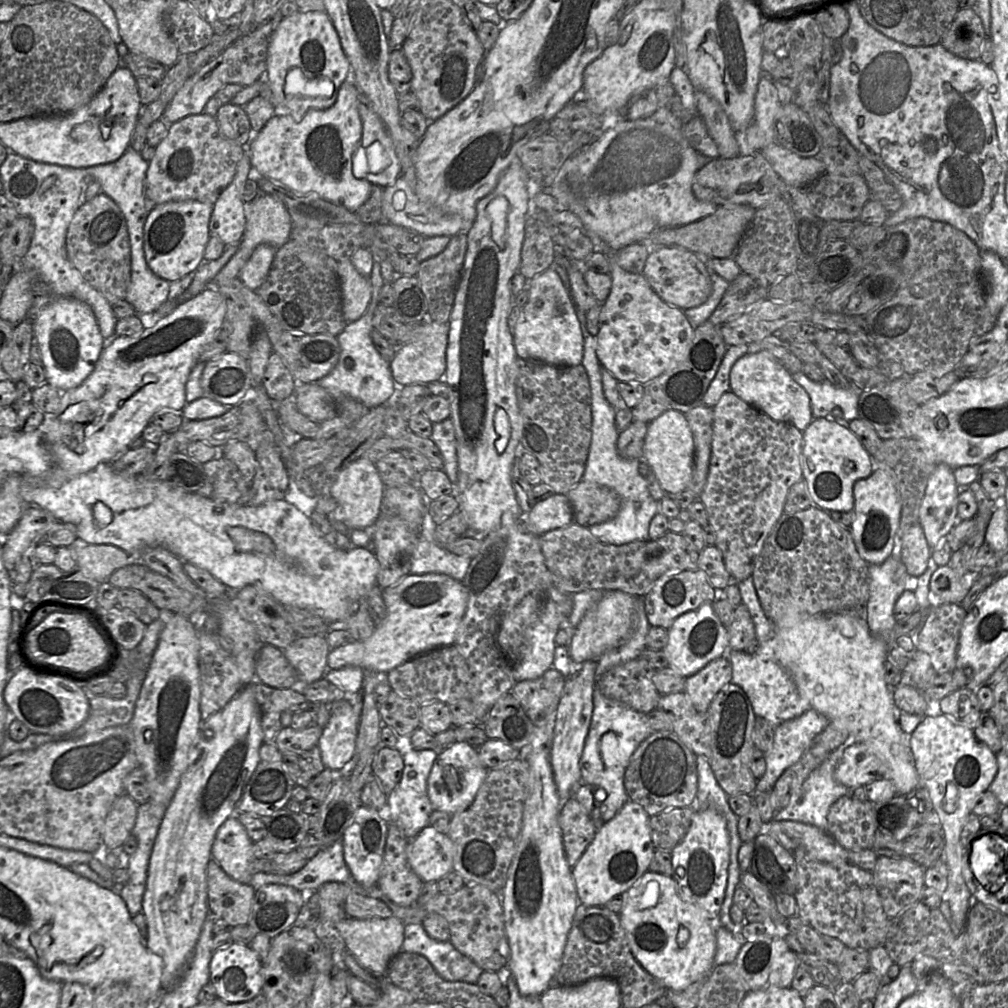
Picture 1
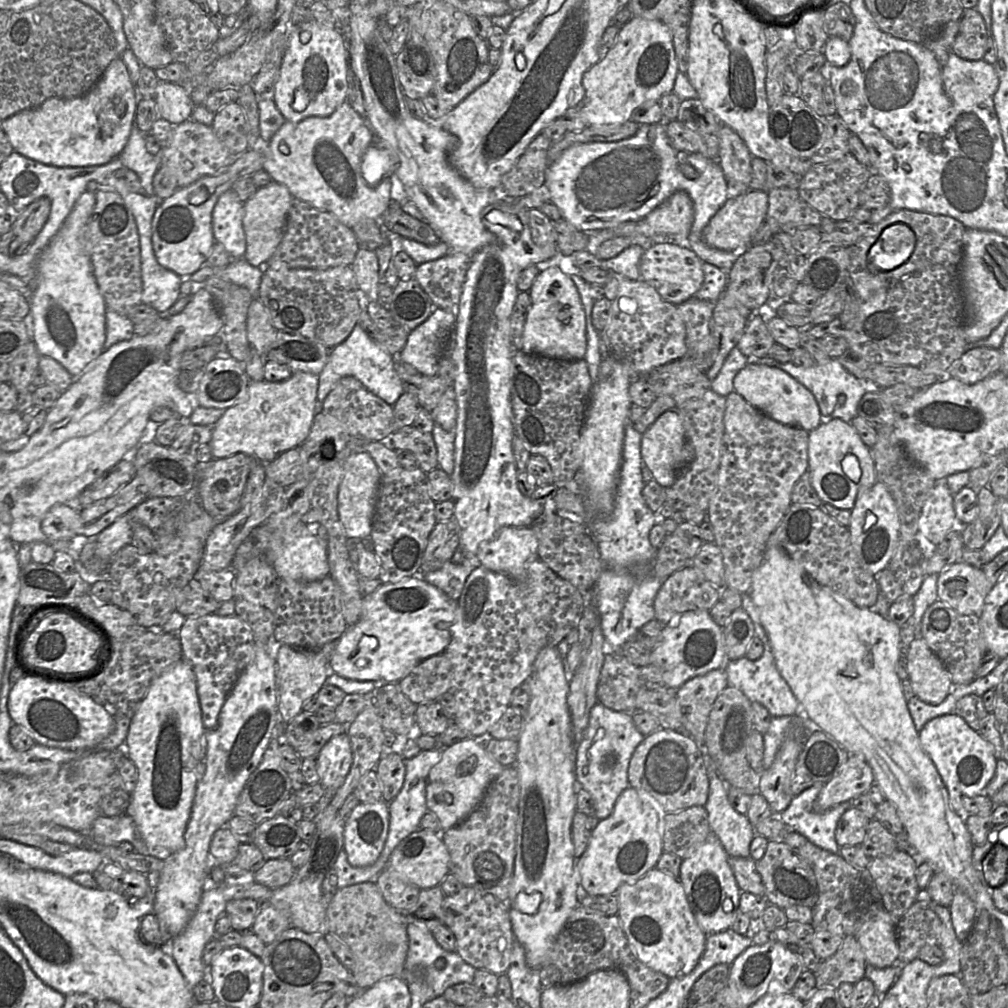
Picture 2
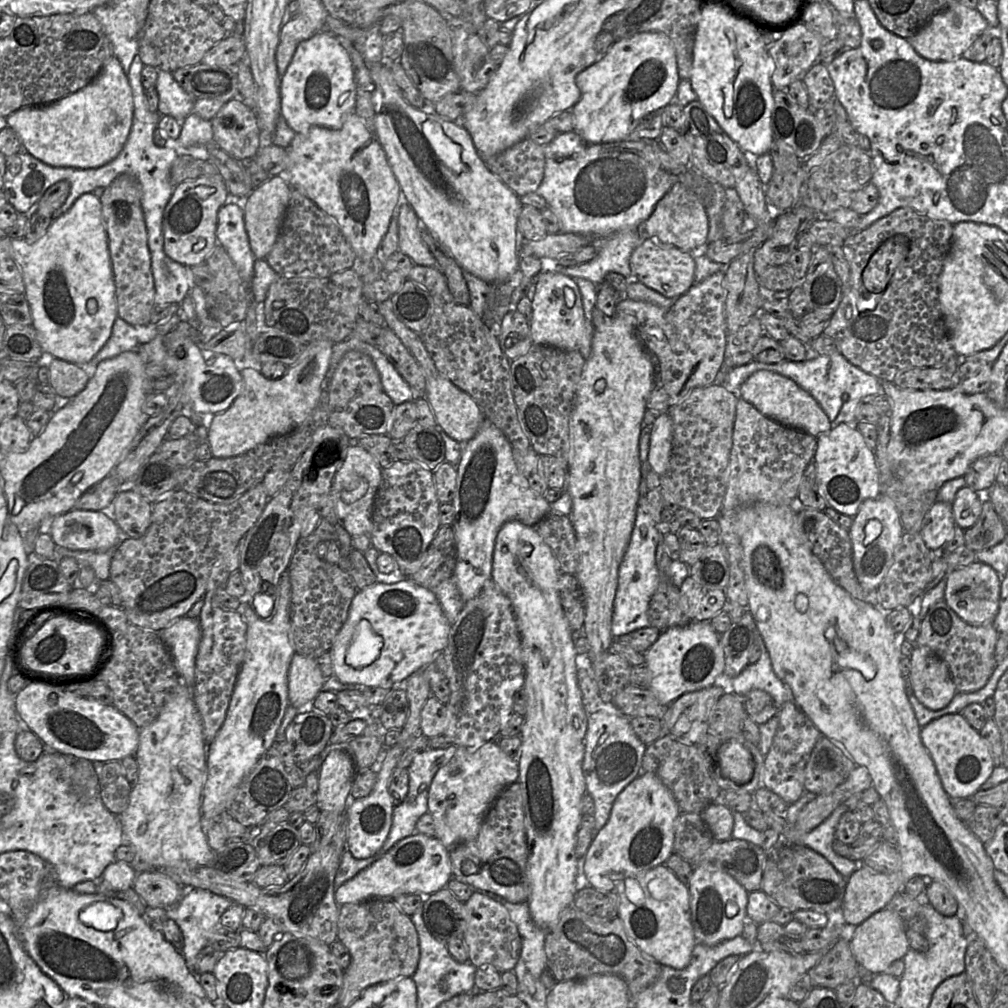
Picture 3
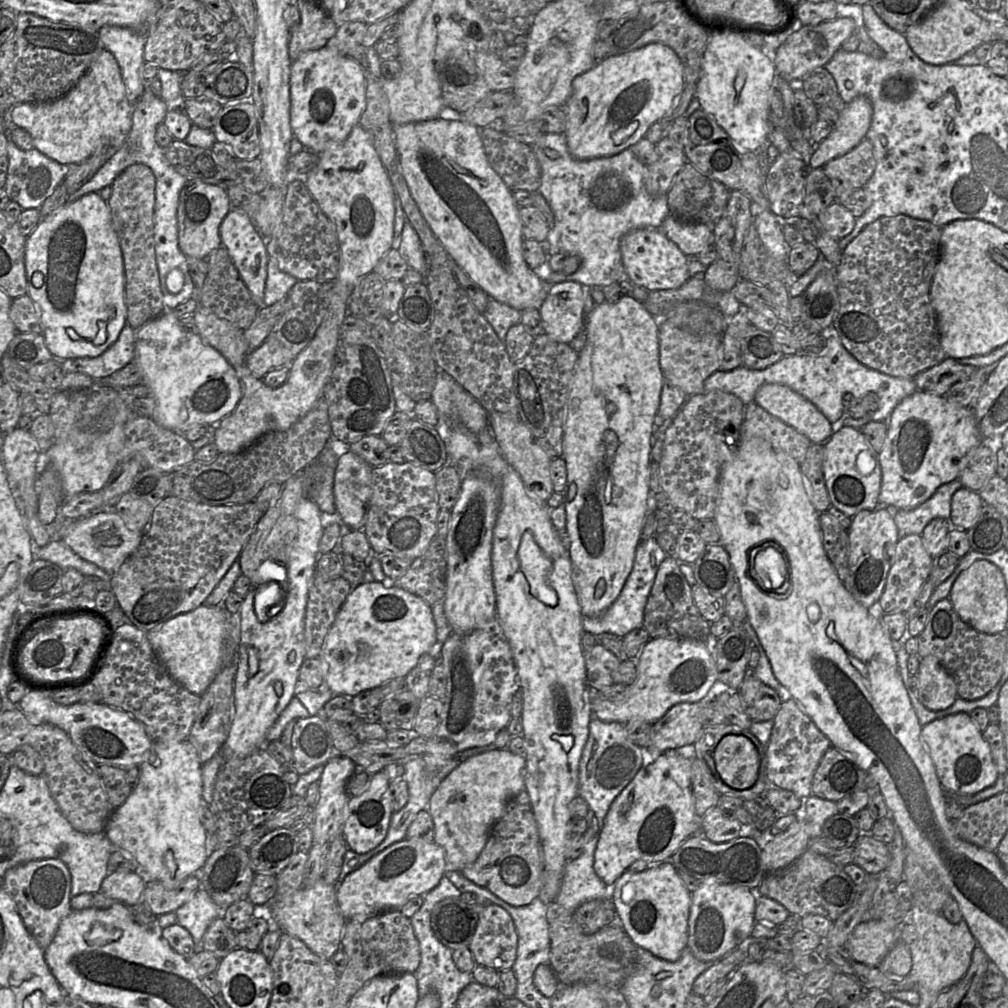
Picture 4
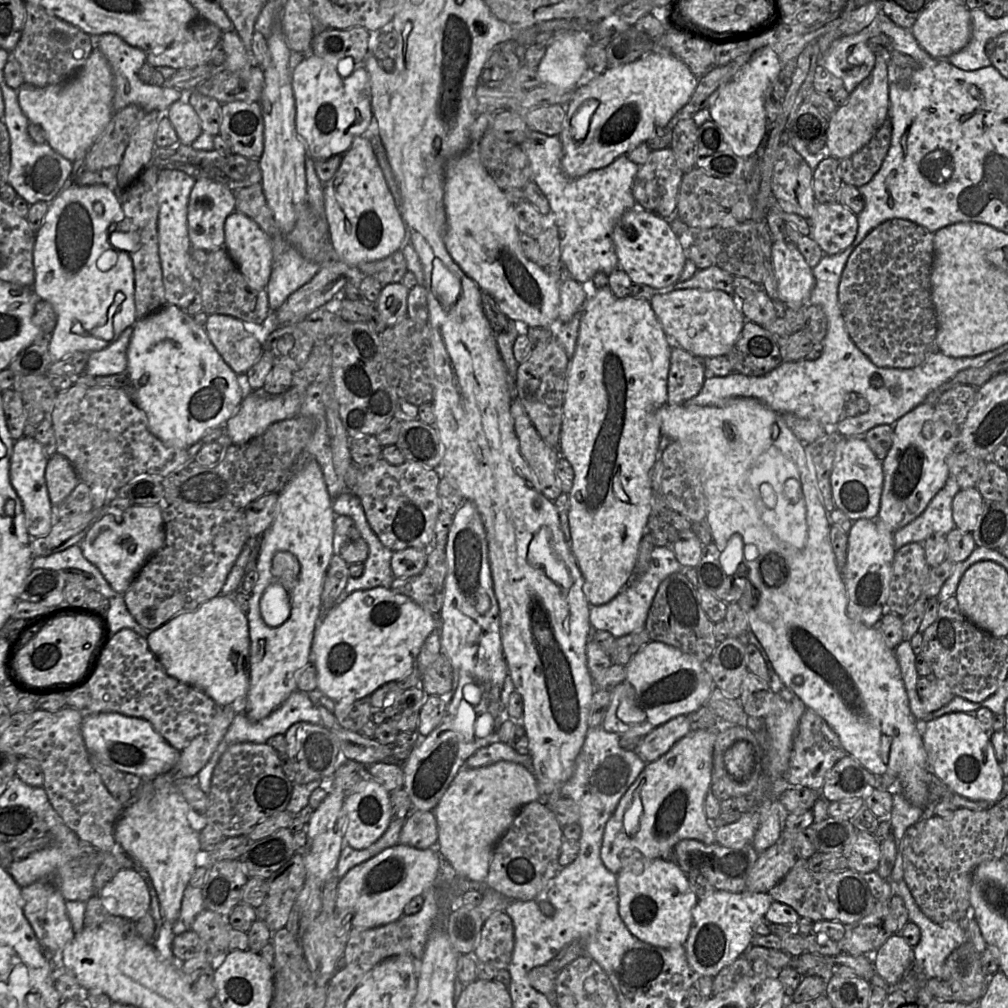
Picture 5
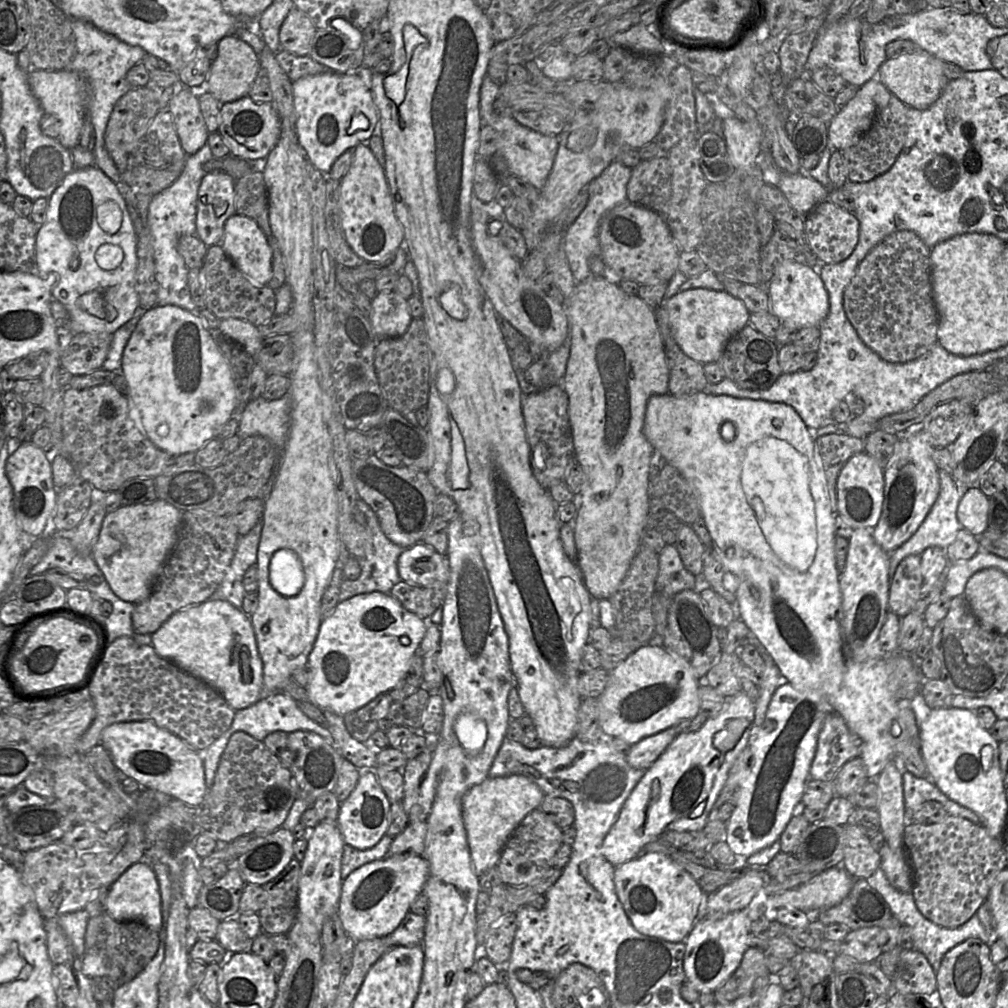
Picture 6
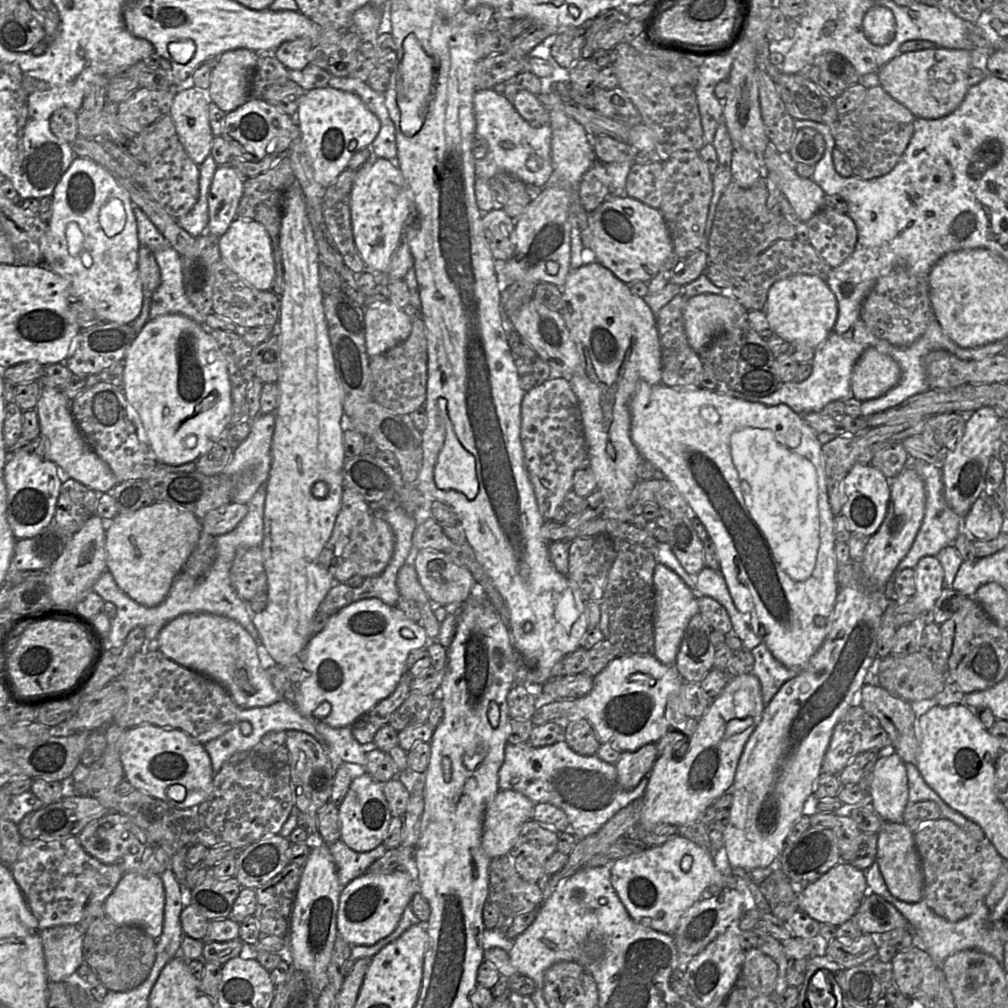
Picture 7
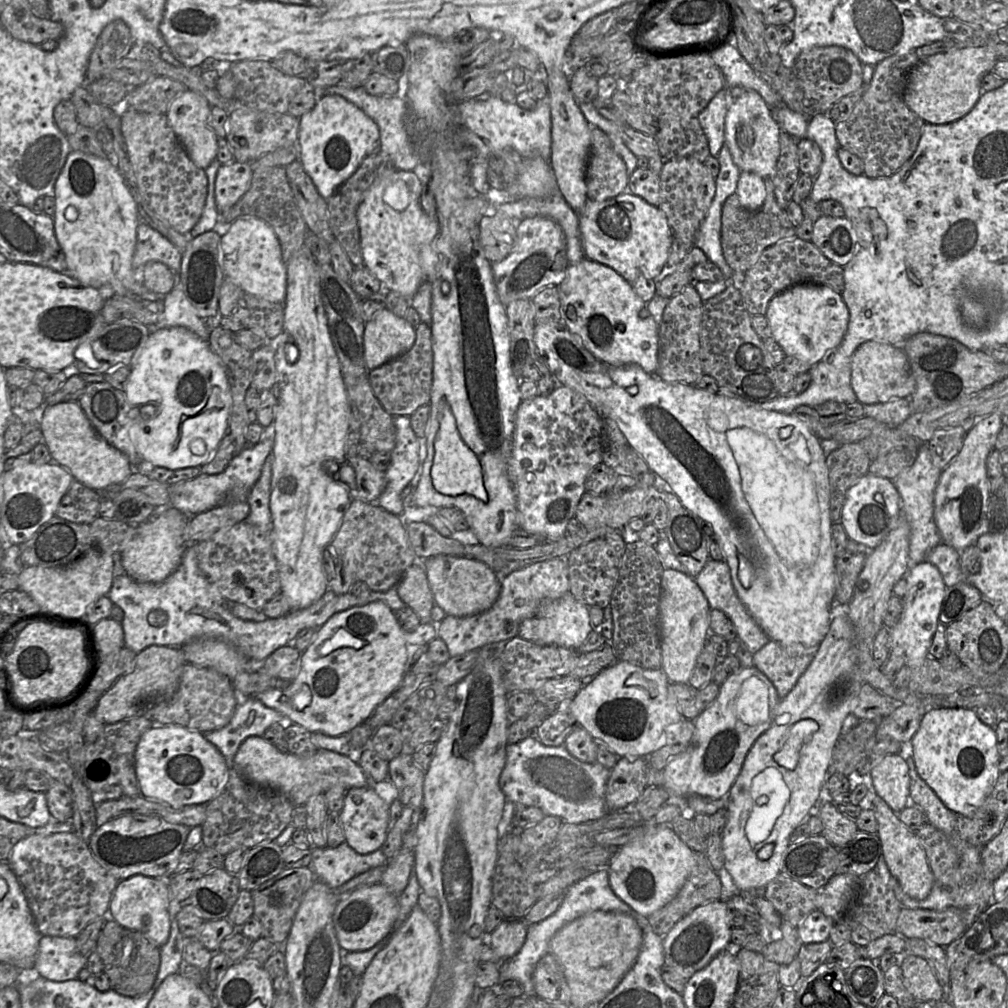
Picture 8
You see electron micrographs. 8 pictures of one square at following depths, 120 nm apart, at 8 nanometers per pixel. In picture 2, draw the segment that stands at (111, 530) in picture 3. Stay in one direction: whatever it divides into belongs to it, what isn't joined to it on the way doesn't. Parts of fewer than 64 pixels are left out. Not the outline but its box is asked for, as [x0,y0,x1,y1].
[41,503,82,541]

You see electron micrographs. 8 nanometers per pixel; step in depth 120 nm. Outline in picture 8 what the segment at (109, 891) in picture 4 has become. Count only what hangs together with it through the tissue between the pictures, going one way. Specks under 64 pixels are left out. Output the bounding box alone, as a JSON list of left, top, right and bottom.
[108,875,170,947]

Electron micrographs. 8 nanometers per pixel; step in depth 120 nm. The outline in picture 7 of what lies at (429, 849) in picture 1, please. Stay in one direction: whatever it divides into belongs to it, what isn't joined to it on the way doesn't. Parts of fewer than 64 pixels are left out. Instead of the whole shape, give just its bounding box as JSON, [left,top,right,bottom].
[337,869,418,946]

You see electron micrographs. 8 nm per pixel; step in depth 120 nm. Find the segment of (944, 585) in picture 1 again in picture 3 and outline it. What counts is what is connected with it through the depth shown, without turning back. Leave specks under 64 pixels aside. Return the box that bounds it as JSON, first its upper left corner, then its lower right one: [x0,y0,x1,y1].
[944,561,1002,625]

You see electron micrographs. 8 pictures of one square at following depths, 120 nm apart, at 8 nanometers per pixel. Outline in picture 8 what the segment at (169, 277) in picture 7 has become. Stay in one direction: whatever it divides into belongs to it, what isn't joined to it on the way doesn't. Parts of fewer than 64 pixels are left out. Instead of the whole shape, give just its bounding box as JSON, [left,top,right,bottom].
[147,272,210,341]

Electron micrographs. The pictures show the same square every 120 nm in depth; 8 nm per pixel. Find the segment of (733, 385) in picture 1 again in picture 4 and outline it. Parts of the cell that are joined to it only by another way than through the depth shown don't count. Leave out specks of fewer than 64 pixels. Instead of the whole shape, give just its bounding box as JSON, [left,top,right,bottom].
[754,383,833,443]

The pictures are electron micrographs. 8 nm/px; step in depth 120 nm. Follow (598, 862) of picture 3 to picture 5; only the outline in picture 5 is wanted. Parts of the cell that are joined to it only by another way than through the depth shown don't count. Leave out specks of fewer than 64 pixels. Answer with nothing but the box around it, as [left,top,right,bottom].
[600,730,717,875]

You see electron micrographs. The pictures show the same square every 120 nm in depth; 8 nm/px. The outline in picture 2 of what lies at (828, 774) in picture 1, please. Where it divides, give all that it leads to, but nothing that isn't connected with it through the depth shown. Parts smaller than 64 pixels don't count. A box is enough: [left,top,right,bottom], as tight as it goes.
[779,783,851,854]

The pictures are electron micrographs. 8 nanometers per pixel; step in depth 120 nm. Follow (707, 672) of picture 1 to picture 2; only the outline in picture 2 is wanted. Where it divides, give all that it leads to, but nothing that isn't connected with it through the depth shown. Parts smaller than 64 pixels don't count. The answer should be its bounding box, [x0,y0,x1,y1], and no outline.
[674,668,728,753]

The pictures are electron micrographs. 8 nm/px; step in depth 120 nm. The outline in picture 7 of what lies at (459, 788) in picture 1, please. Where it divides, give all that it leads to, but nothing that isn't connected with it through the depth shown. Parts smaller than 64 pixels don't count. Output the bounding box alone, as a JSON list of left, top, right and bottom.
[482,790,534,858]

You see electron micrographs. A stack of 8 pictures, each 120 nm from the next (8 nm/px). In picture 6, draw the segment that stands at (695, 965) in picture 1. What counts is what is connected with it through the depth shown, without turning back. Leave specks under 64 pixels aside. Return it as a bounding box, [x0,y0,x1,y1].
[614,853,708,943]

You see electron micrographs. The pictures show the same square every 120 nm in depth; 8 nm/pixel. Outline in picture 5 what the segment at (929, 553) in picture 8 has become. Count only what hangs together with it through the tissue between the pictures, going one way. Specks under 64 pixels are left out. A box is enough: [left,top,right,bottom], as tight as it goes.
[894,477,961,550]

